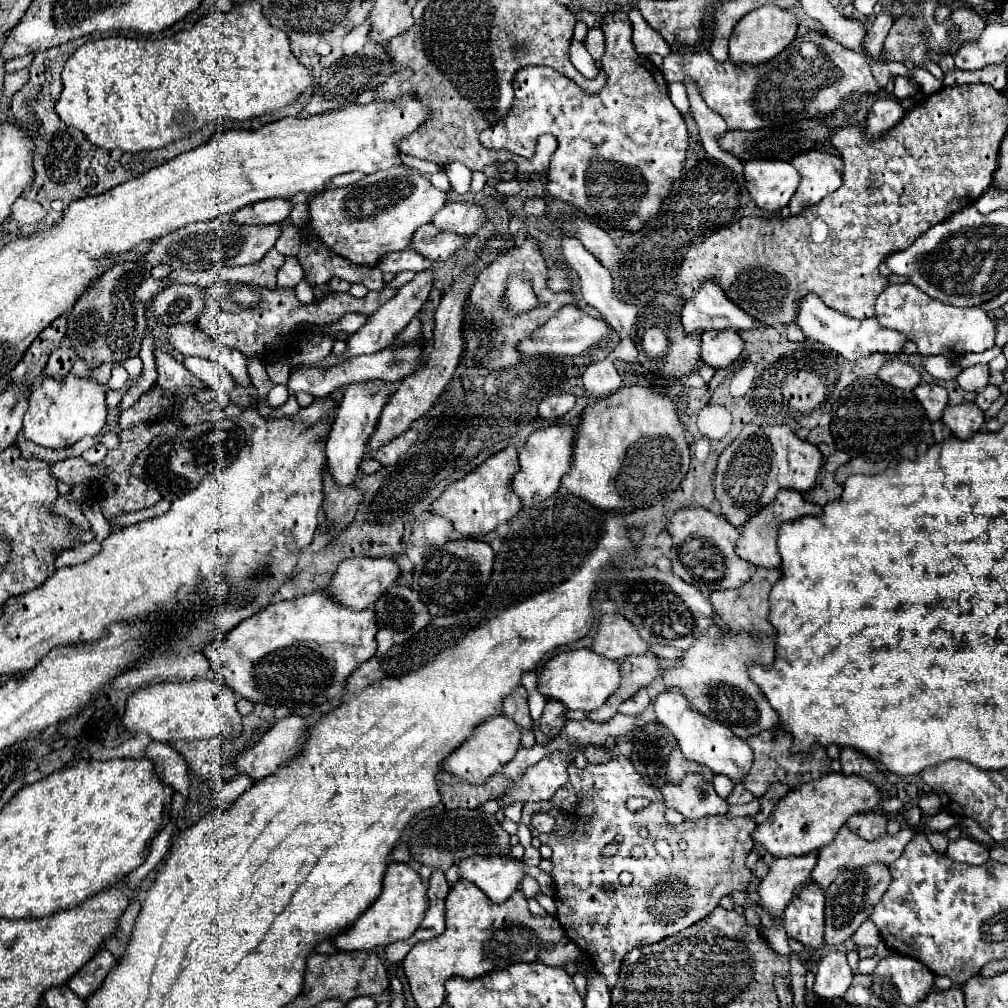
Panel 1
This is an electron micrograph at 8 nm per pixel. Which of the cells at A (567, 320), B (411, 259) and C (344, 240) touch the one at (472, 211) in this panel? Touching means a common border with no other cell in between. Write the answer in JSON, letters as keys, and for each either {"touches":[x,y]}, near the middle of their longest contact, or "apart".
{"A":"apart","B":"apart","C":{"touches":[439,210]}}

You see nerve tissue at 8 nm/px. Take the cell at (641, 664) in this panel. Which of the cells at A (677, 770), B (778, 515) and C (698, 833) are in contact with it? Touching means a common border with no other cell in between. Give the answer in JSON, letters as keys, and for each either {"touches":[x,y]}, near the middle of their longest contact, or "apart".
{"A":"apart","B":"apart","C":"apart"}

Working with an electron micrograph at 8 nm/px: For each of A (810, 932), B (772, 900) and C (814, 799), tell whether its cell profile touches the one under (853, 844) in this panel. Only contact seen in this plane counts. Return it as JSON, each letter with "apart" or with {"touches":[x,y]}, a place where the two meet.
{"A":{"touches":[818,884]},"B":{"touches":[815,866]},"C":{"touches":[833,838]}}

